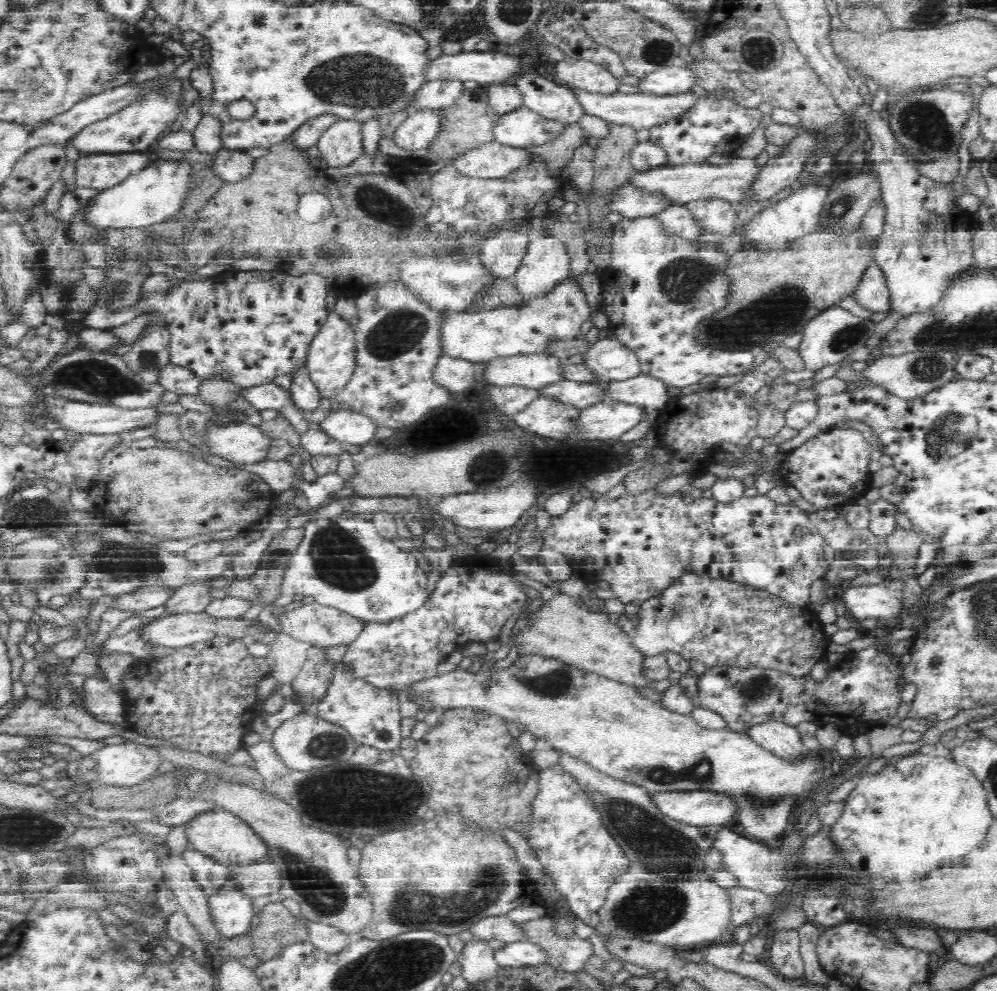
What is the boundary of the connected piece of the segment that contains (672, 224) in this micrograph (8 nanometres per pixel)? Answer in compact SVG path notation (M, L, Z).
M676 204L659 212L662 224L670 236L682 236L687 239L703 237L704 230L695 214L685 205Z

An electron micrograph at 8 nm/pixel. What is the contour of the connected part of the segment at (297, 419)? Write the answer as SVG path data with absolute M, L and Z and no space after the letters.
M274 381L245 390L245 397L253 402L260 410L266 408L278 411L280 416L287 418L298 434L308 429L309 422L304 418L304 412L291 397L289 384L280 386Z

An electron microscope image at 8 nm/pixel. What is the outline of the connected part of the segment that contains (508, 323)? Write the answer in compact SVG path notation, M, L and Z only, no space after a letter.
M566 280L548 293L520 298L514 305L448 313L442 349L444 355L464 358L478 365L510 356L546 354L553 344L581 337L582 324L591 314L584 292L577 284Z

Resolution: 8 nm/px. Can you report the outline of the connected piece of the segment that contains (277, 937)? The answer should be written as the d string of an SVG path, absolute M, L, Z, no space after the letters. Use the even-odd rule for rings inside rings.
M281 900L262 906L260 924L250 932L253 937L253 954L262 962L274 958L284 946L308 938L305 920L293 916Z

